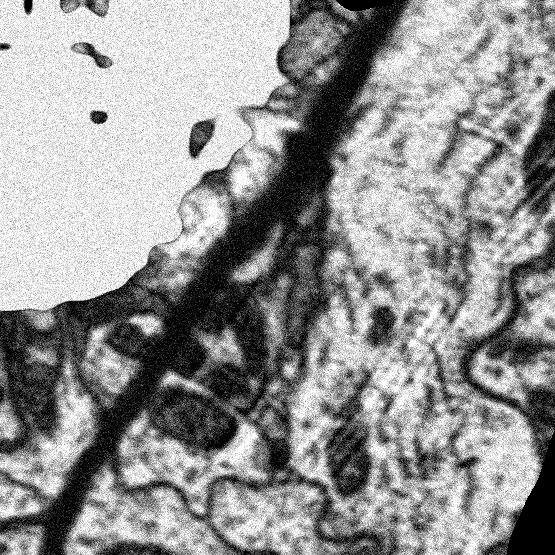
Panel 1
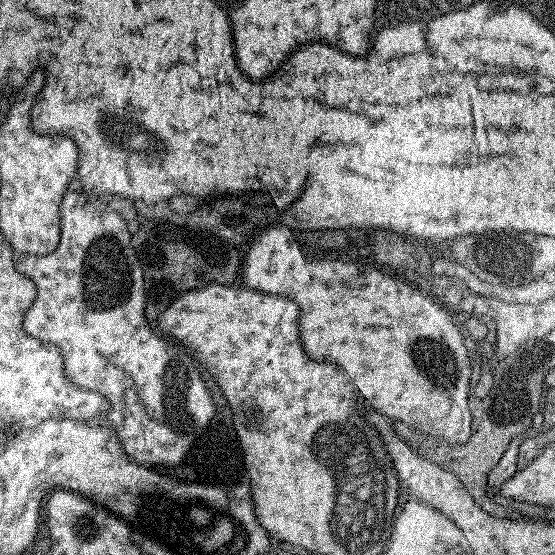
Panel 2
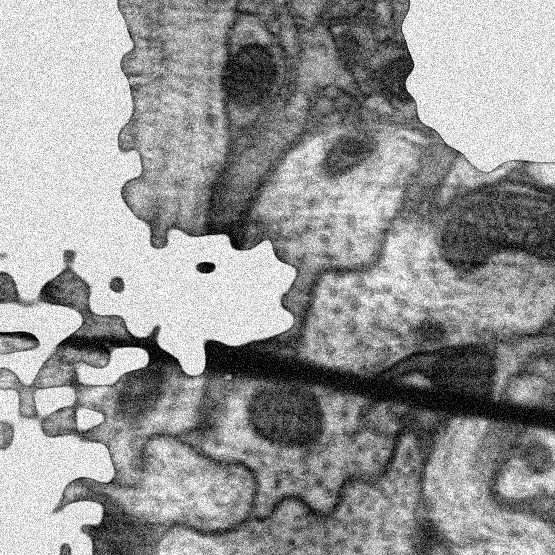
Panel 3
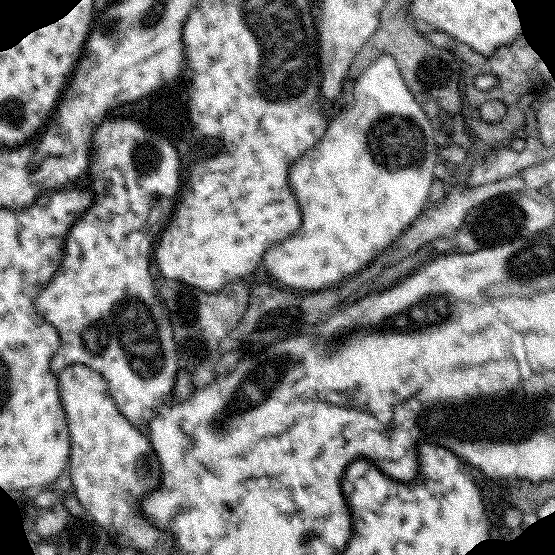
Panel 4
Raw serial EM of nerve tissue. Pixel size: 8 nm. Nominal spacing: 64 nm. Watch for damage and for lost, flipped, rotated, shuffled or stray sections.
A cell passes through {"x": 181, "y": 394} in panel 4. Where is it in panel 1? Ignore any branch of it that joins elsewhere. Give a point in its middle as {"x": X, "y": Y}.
{"x": 273, "y": 427}

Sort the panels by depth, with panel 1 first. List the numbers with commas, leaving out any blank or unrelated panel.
1, 3, 2, 4

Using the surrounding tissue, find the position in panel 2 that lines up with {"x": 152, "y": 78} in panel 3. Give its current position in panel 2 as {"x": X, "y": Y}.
{"x": 486, "y": 156}

